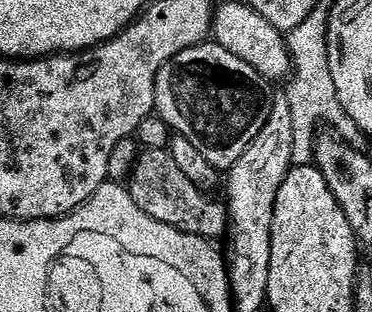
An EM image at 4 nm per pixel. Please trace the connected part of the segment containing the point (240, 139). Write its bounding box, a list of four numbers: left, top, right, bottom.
[154,41,274,169]

